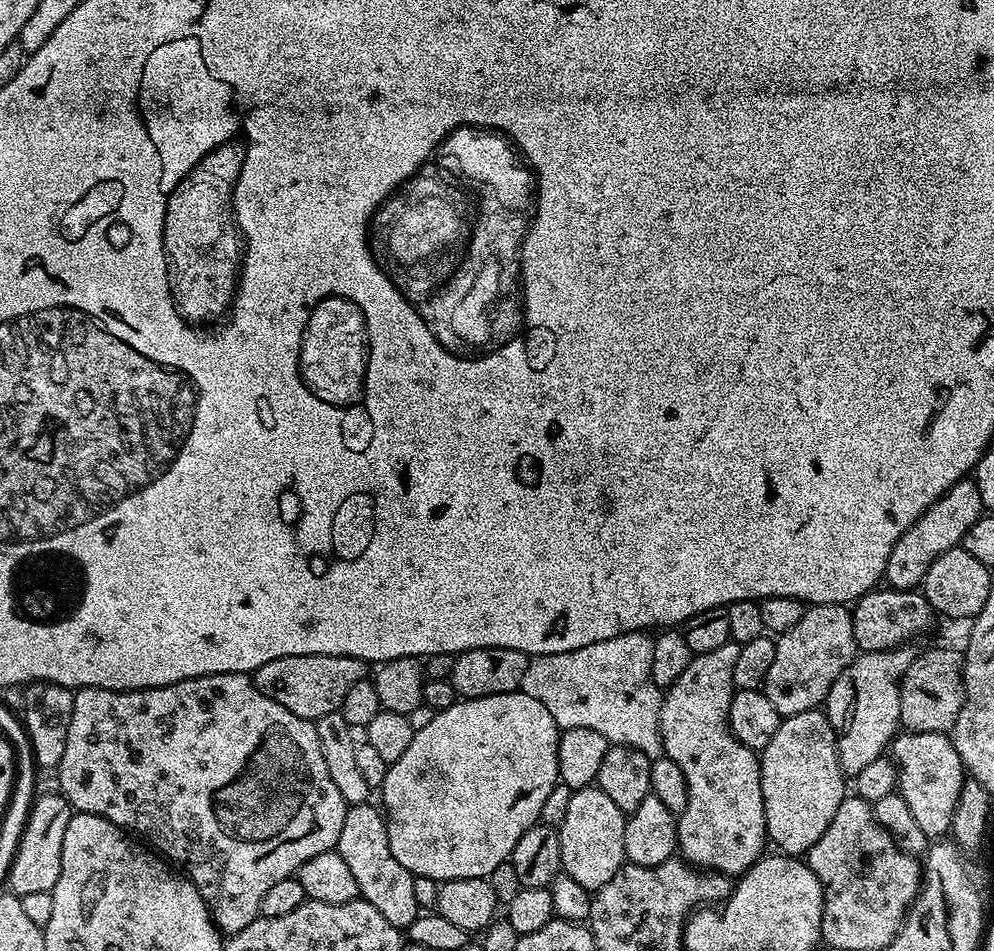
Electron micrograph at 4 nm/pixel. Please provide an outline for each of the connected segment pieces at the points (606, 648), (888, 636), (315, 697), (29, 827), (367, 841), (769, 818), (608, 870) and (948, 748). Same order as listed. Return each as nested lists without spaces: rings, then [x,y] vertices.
[[[627,632],[606,642],[592,643],[580,650],[562,654],[540,655],[528,661],[521,691],[541,702],[553,714],[560,729],[585,727],[595,730],[608,740],[609,745],[628,745],[642,750],[649,760],[664,755],[664,743],[660,737],[660,701],[662,689],[650,674],[653,637],[643,632]]]
[[[887,586],[867,592],[851,605],[850,611],[854,622],[854,642],[860,652],[899,648],[901,644],[915,641],[915,636],[931,630],[934,619],[932,607],[923,591]]]
[[[302,654],[274,658],[274,662],[266,662],[266,666],[256,669],[254,679],[258,690],[262,690],[266,698],[274,698],[278,706],[286,706],[290,714],[320,722],[323,716],[328,716],[331,712],[332,715],[339,713],[342,698],[346,698],[346,693],[369,675],[368,668],[365,661],[349,656]]]
[[[43,793],[33,799],[31,808],[28,809],[28,823],[24,825],[24,831],[20,833],[20,842],[16,845],[16,854],[8,869],[6,883],[9,884],[11,895],[25,896],[26,894],[42,894],[51,892],[52,887],[58,882],[58,874],[62,870],[62,837],[66,834],[66,826],[70,826],[70,818],[73,807],[62,794]]]
[[[371,803],[349,807],[335,851],[339,852],[342,862],[350,866],[350,874],[354,874],[354,882],[358,882],[362,899],[370,902],[370,906],[390,922],[390,926],[406,930],[422,912],[418,898],[414,898],[413,875],[390,854],[385,817],[379,807],[372,807]]]
[[[811,708],[802,714],[794,714],[793,716],[785,716],[780,721],[778,730],[774,730],[774,734],[770,738],[770,742],[766,742],[766,746],[759,753],[760,757],[760,777],[762,778],[762,802],[764,803],[764,813],[766,814],[766,830],[768,831],[768,839],[774,845],[777,844],[779,851],[786,856],[803,857],[809,850],[810,846],[814,846],[814,842],[818,842],[818,838],[822,838],[822,834],[826,834],[826,826],[830,826],[830,822],[834,822],[834,813],[837,812],[838,806],[842,806],[846,795],[844,783],[846,777],[840,768],[838,762],[838,754],[836,753],[836,735],[828,721],[827,711],[820,708]]]
[[[599,786],[577,788],[570,798],[570,807],[566,809],[566,818],[558,826],[562,842],[563,875],[574,878],[590,893],[596,891],[618,870],[624,867],[624,826],[626,813],[614,806],[614,798],[609,798]]]
[[[901,731],[890,745],[890,756],[896,761],[899,794],[906,800],[906,806],[910,806],[922,834],[930,838],[947,837],[966,779],[964,763],[958,758],[958,750],[954,750],[951,735]]]

